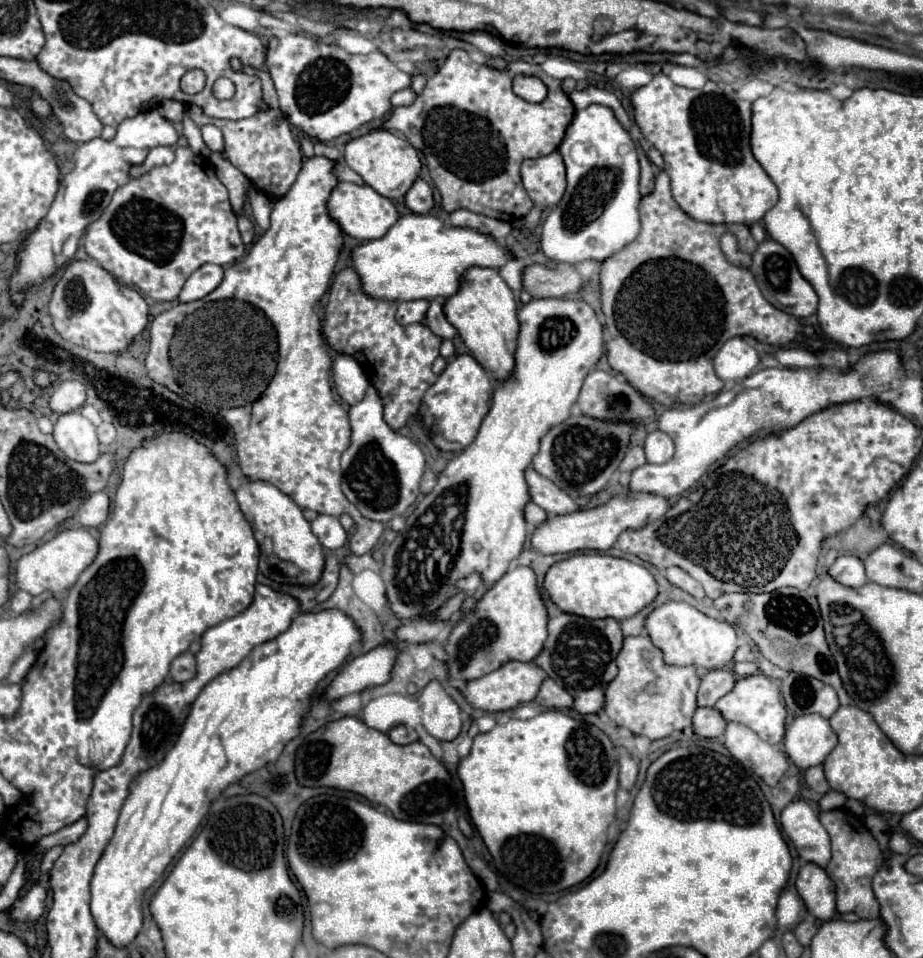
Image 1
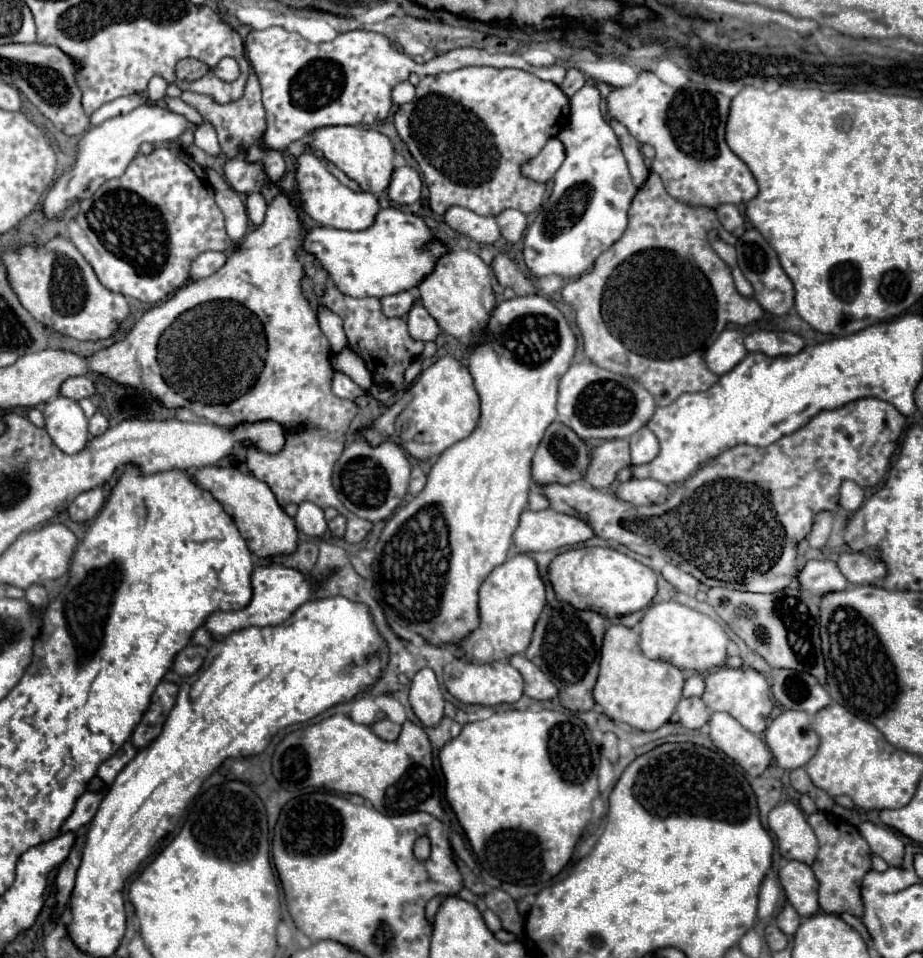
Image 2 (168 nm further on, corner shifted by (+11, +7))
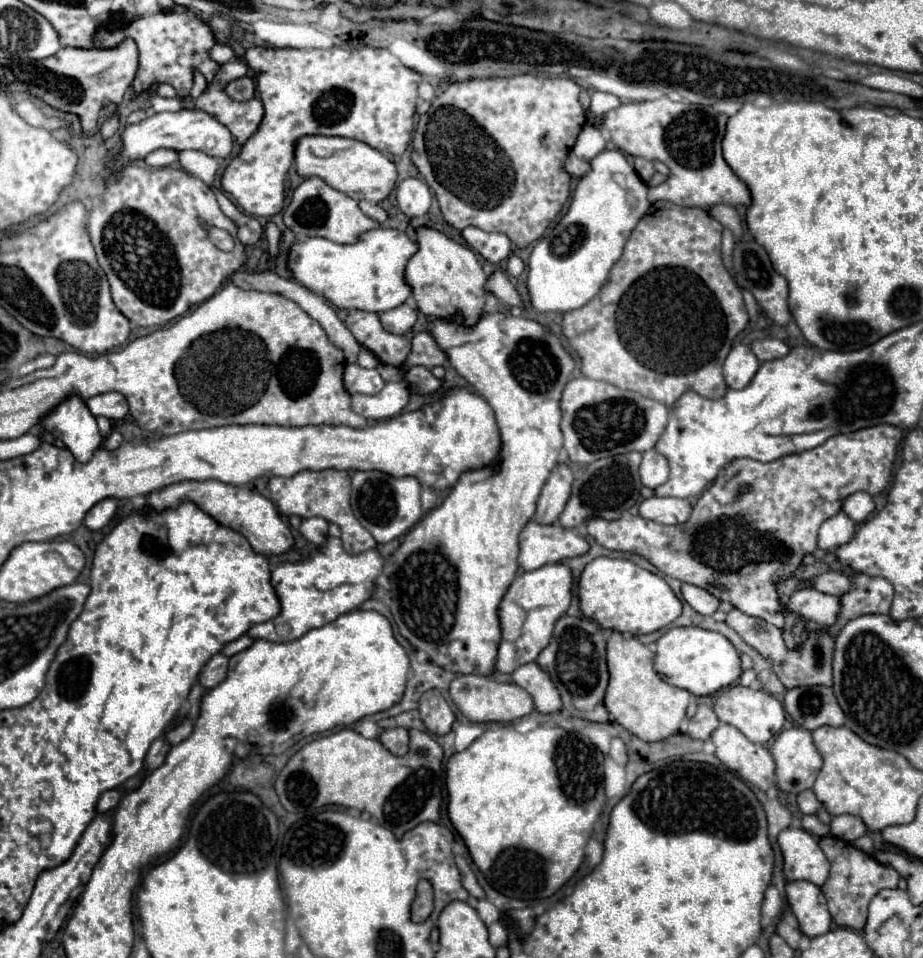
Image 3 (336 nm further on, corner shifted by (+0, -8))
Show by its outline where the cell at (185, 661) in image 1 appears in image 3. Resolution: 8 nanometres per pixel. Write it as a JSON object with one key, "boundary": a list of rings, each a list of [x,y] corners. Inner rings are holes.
{"boundary":[[[214,654],[206,666],[202,668],[200,676],[198,676],[198,682],[202,688],[210,690],[214,686],[218,686],[224,678],[226,678],[226,664],[228,664],[228,658],[222,656],[222,654]]]}

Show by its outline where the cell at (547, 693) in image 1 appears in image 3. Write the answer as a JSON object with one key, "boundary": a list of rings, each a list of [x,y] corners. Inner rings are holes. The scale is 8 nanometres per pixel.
{"boundary":[[[530,662],[530,664],[520,666],[518,670],[512,672],[512,680],[518,686],[526,688],[526,692],[530,692],[538,712],[542,712],[542,714],[560,712],[560,708],[562,708],[560,692],[556,690],[550,676],[546,676],[546,672],[542,672],[538,668],[538,664]]]}

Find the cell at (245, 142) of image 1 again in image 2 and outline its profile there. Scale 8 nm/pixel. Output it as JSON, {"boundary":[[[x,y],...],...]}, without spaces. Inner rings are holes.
{"boundary":[[[255,75],[249,77],[249,81],[245,85],[243,97],[237,99],[237,101],[231,101],[231,103],[217,103],[213,97],[199,95],[199,93],[193,93],[193,91],[185,91],[181,95],[181,99],[187,105],[191,105],[193,109],[197,109],[203,119],[207,119],[207,121],[211,121],[215,125],[217,135],[219,135],[219,143],[221,143],[221,151],[227,157],[235,157],[239,153],[239,147],[245,145],[249,161],[263,161],[265,163],[265,171],[267,171],[271,183],[275,183],[275,181],[281,179],[281,175],[285,173],[285,161],[283,161],[281,153],[263,147],[265,109],[263,109],[263,103],[261,103],[261,87],[259,87],[259,81],[257,81]]]}

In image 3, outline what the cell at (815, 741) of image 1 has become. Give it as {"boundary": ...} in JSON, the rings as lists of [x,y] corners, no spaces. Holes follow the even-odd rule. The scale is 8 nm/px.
{"boundary":[[[802,726],[782,730],[772,746],[776,760],[776,784],[784,792],[800,794],[814,786],[822,768],[822,756],[814,746],[812,732]]]}

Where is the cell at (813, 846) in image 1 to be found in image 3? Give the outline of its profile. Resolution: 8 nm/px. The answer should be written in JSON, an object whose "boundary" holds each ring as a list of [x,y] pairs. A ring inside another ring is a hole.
{"boundary":[[[786,828],[778,834],[778,846],[784,856],[784,874],[788,880],[810,880],[818,886],[826,882],[830,862],[810,832]]]}

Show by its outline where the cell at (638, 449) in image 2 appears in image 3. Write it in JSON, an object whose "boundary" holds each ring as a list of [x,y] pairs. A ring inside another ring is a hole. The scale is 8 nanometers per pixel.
{"boundary":[[[648,450],[642,454],[642,464],[640,464],[640,478],[642,484],[648,488],[656,488],[660,484],[664,484],[668,480],[668,460],[656,452],[656,450]]]}

